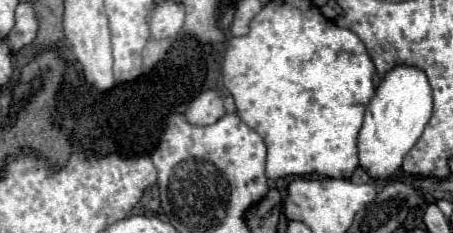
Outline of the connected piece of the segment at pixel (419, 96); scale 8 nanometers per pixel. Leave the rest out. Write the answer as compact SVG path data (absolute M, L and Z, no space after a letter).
M395 65L381 79L365 113L365 123L359 133L359 165L373 179L391 177L403 163L403 157L421 137L431 117L433 91L423 69L415 65Z

